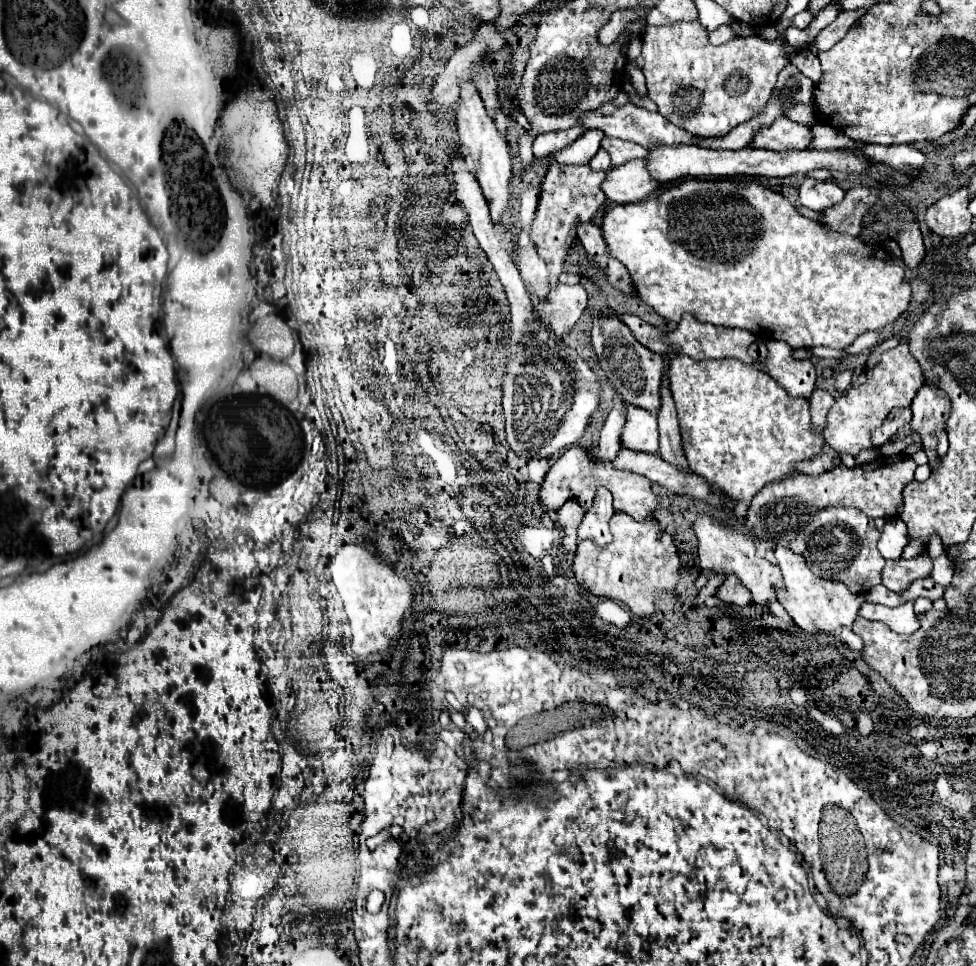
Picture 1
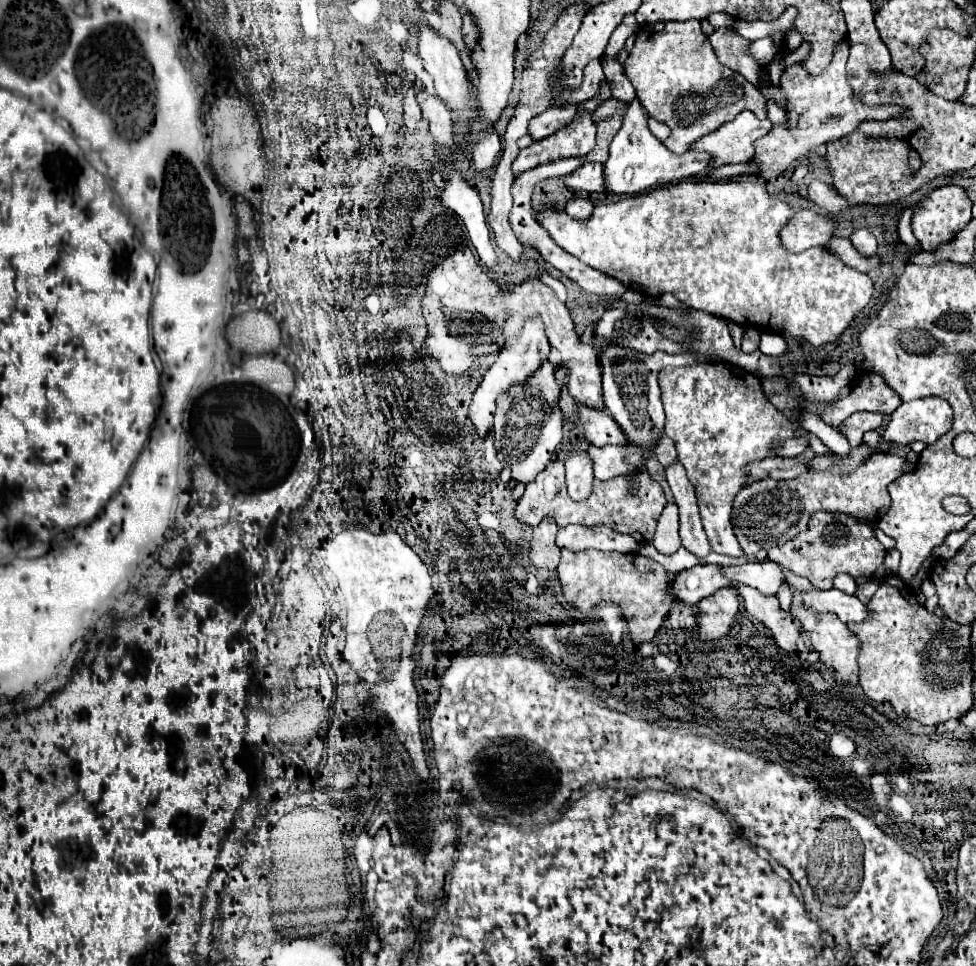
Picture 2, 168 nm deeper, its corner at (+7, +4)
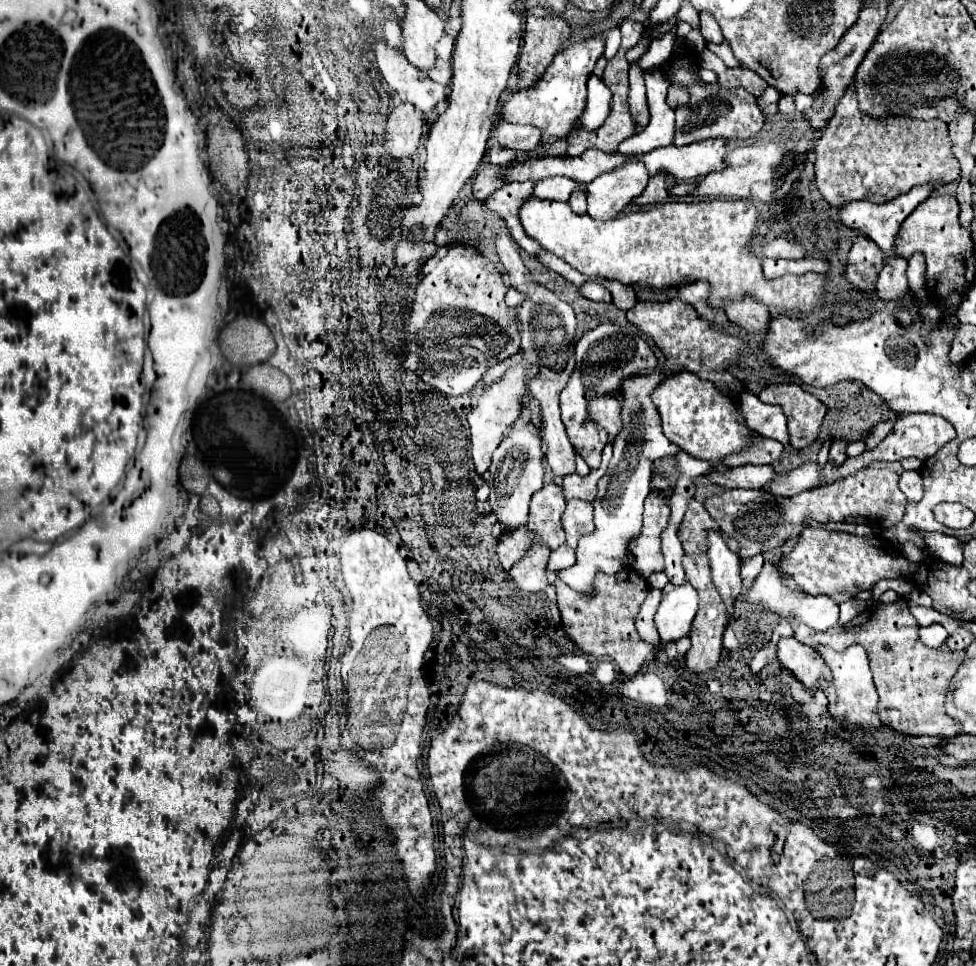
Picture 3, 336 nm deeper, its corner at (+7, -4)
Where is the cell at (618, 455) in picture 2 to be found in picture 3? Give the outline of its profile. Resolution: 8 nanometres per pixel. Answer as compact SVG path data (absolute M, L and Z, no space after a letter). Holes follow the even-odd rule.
M608 442L605 450L603 450L603 462L601 462L601 466L599 466L597 470L591 470L591 474L585 476L585 478L581 478L579 474L569 474L569 476L565 476L565 478L561 480L561 488L563 488L565 502L569 502L569 500L573 500L573 498L591 502L593 496L597 494L597 482L599 482L599 478L605 474L612 455L612 442Z

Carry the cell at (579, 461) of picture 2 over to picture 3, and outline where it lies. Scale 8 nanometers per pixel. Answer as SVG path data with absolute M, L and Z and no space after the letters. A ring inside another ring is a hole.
M571 500L561 516L561 524L567 534L567 546L577 548L577 540L585 532L593 532L593 504L583 500Z

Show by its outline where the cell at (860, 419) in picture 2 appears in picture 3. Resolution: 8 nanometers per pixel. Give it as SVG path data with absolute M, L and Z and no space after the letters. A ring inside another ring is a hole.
M837 440L837 442L833 442L831 444L831 450L829 450L829 460L831 460L831 464L841 464L843 460L845 460L845 446L847 446L849 442L841 442L841 440Z

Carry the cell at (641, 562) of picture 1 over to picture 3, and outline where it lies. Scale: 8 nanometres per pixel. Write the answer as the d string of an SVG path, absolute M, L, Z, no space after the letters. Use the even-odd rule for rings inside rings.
M631 566L625 572L619 572L617 576L605 576L605 574L597 576L593 596L577 596L575 590L565 588L565 584L557 584L557 580L555 586L557 586L557 604L561 610L563 628L581 652L591 656L613 658L613 662L625 676L637 674L645 664L645 660L655 658L653 646L643 642L637 630L633 630L635 618L649 592L649 586L641 576L633 572Z

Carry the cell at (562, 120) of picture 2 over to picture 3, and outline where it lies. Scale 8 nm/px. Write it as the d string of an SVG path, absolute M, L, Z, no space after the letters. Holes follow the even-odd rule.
M495 120L497 126L491 130L493 142L503 148L517 150L517 152L531 152L541 142L541 132L533 126L513 126L505 120Z

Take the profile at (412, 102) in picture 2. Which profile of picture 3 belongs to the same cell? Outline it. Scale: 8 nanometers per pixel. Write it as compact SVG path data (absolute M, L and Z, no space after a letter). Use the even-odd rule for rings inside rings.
M405 102L399 108L395 108L387 118L385 128L385 150L391 158L407 158L417 152L417 146L421 142L421 130L423 130L423 118L415 112L413 104Z

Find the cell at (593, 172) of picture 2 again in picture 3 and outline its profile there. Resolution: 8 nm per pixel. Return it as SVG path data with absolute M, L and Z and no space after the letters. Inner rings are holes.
M555 176L555 178L545 178L539 180L533 188L533 196L535 198L547 198L547 200L561 200L567 202L571 192L579 188L579 184L575 184L573 180L567 180L565 176Z

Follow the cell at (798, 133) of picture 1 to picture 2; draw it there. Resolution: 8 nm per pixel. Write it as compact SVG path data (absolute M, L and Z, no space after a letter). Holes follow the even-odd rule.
M741 112L735 120L723 124L721 130L711 132L691 144L693 150L703 150L713 156L713 166L749 162L755 156L755 142L773 128L771 120L759 120L753 112Z

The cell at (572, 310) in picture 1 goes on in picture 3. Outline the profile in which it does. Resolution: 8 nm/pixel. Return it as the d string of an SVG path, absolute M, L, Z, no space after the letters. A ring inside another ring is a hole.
M527 368L507 370L491 388L485 390L477 408L467 416L469 426L471 426L471 446L473 446L471 458L473 458L473 464L475 464L475 470L479 476L483 476L489 470L493 450L501 444L509 426L521 414L521 398L527 394L527 372L535 372L535 370L527 370Z

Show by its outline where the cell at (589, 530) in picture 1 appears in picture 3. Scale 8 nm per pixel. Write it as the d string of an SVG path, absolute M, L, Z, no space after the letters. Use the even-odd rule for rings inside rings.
M563 544L561 548L553 550L547 562L547 572L557 572L563 568L571 568L575 564L575 550L569 548L567 544Z

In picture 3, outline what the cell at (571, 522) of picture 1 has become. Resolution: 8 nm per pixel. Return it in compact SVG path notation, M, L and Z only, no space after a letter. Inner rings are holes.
M533 546L511 570L509 576L523 592L541 592L549 584L549 576L545 574L545 564L549 560L549 548Z

